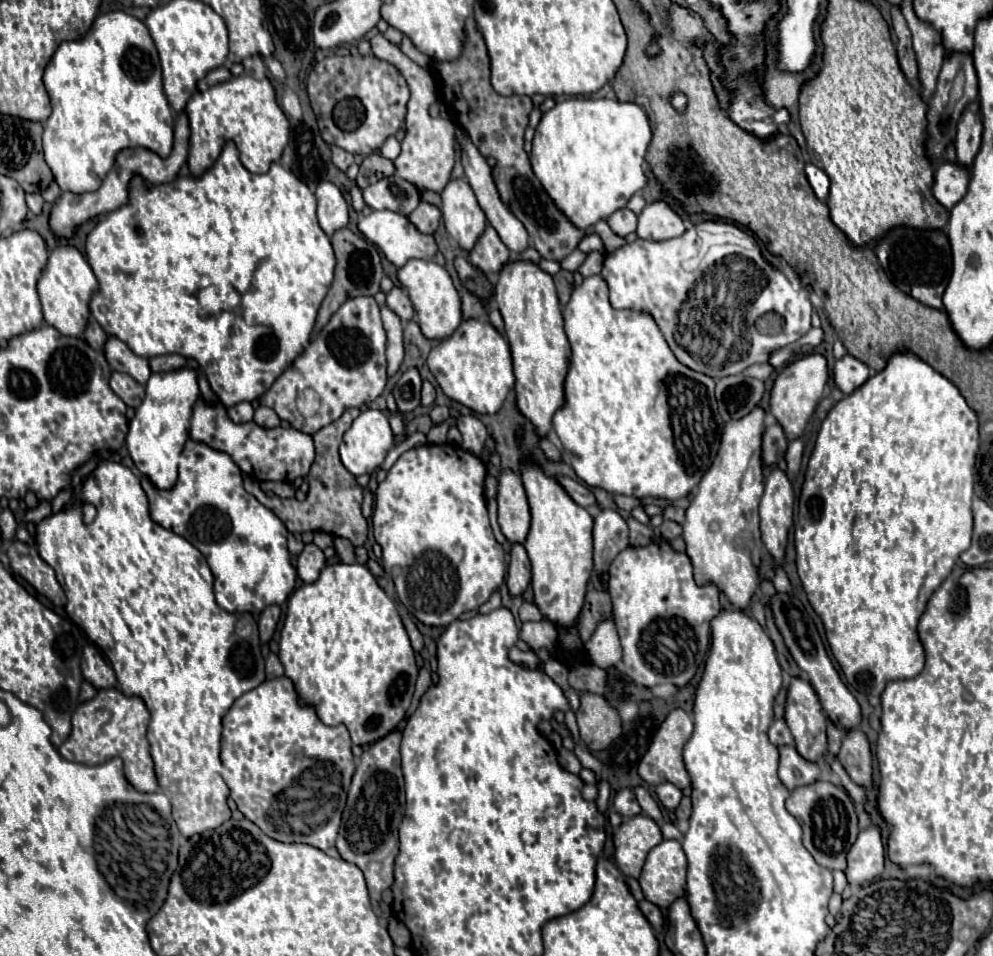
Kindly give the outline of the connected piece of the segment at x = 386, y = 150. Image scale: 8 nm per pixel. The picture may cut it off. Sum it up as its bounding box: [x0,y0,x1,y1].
[380,136,402,160]

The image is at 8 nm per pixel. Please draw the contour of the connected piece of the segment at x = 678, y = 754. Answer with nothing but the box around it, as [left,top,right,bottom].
[638,710,694,788]

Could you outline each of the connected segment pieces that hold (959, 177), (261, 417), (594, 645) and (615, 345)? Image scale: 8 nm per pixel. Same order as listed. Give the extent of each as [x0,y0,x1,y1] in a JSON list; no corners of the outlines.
[[934,162,970,210],[254,406,280,428],[584,618,622,668],[552,276,724,500]]

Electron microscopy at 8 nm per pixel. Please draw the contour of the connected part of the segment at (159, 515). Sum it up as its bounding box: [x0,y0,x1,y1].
[142,440,296,614]

